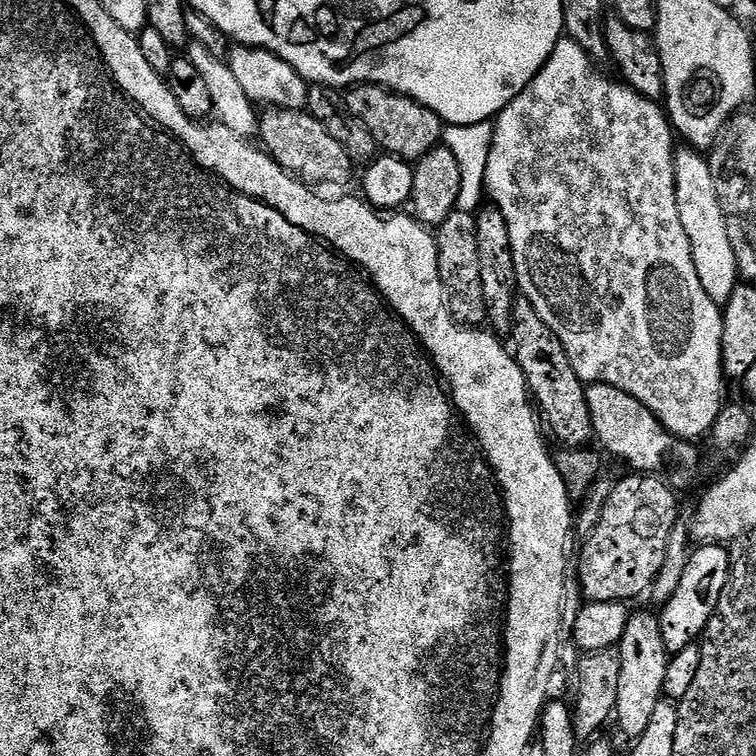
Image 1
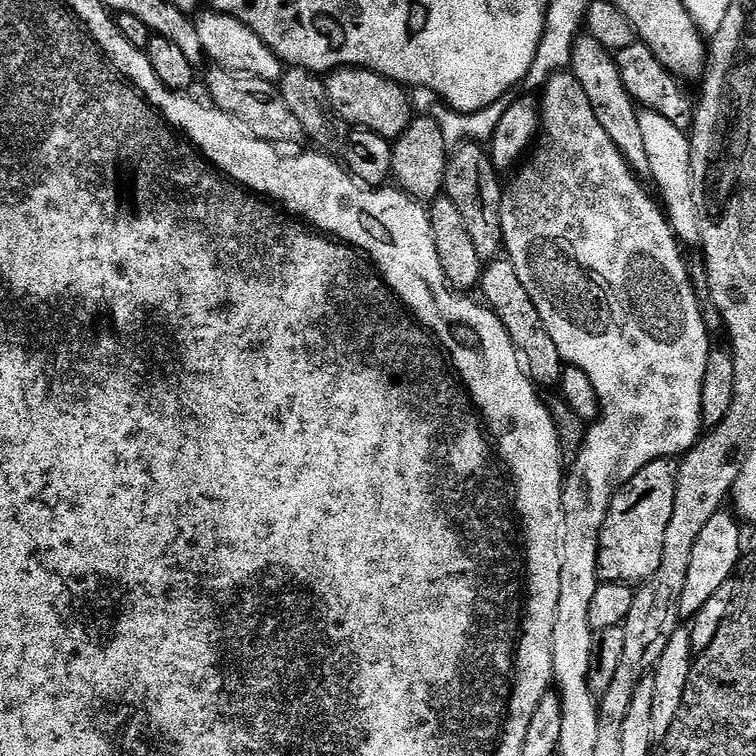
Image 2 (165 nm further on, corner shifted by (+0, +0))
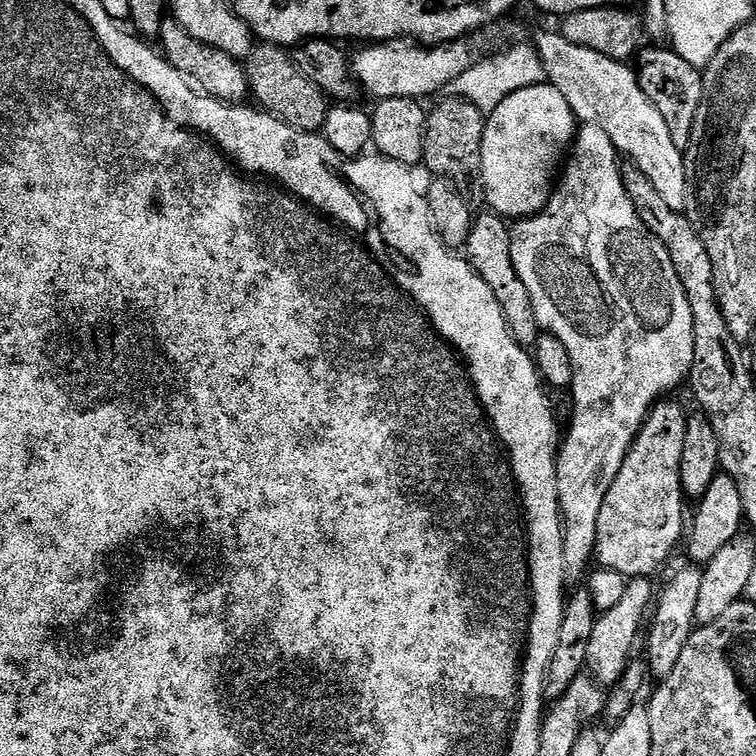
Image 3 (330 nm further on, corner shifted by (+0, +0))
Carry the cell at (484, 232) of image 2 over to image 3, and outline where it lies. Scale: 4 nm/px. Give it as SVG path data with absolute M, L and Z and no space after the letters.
M448 96L428 112L428 121L424 127L424 159L423 167L428 167L433 177L449 180L451 184L481 183L480 155L482 154L482 138L484 137L485 113L478 110L468 100L460 96Z

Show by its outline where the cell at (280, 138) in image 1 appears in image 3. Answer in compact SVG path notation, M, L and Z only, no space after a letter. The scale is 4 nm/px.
M171 18L162 20L158 44L170 67L178 70L180 75L195 85L203 95L213 96L215 100L222 100L229 104L239 104L249 99L248 74L237 60L214 46L198 42L188 35L178 21Z

